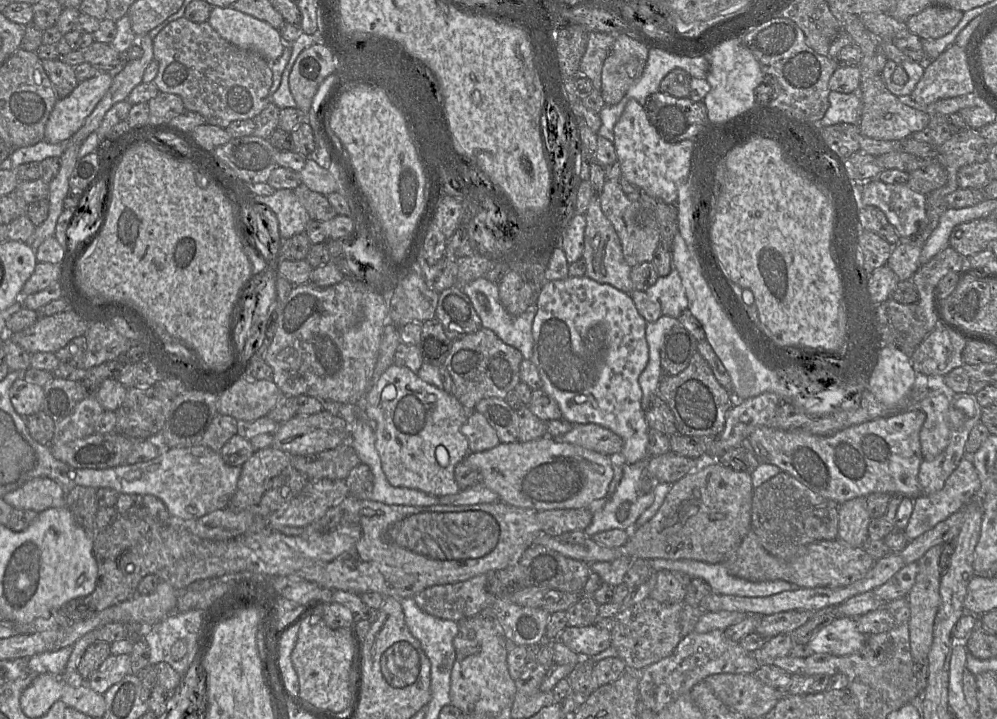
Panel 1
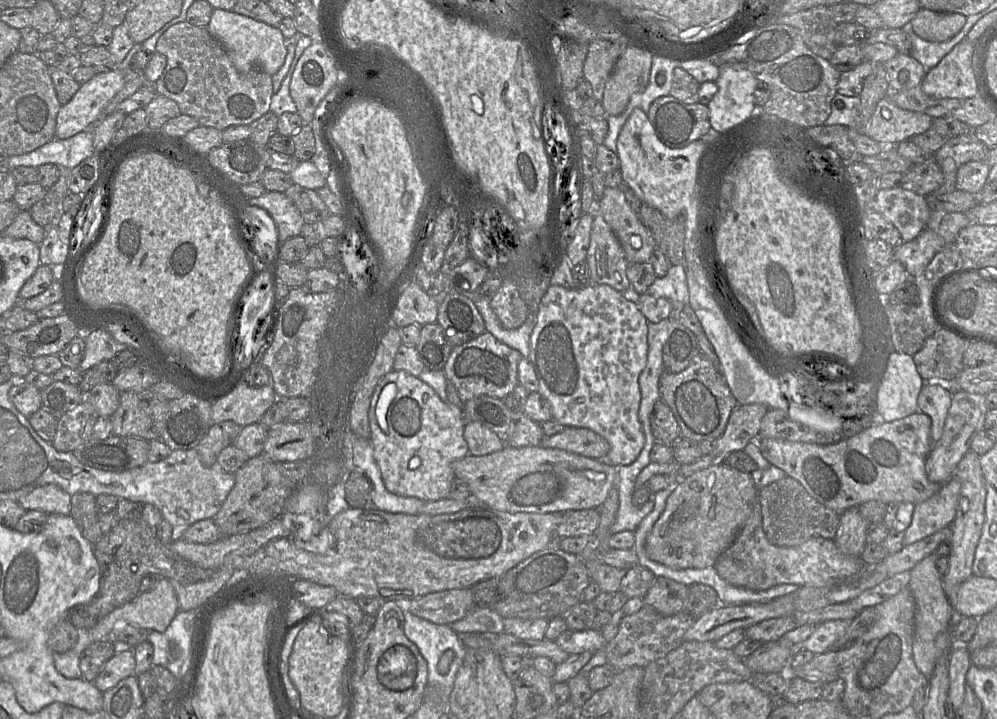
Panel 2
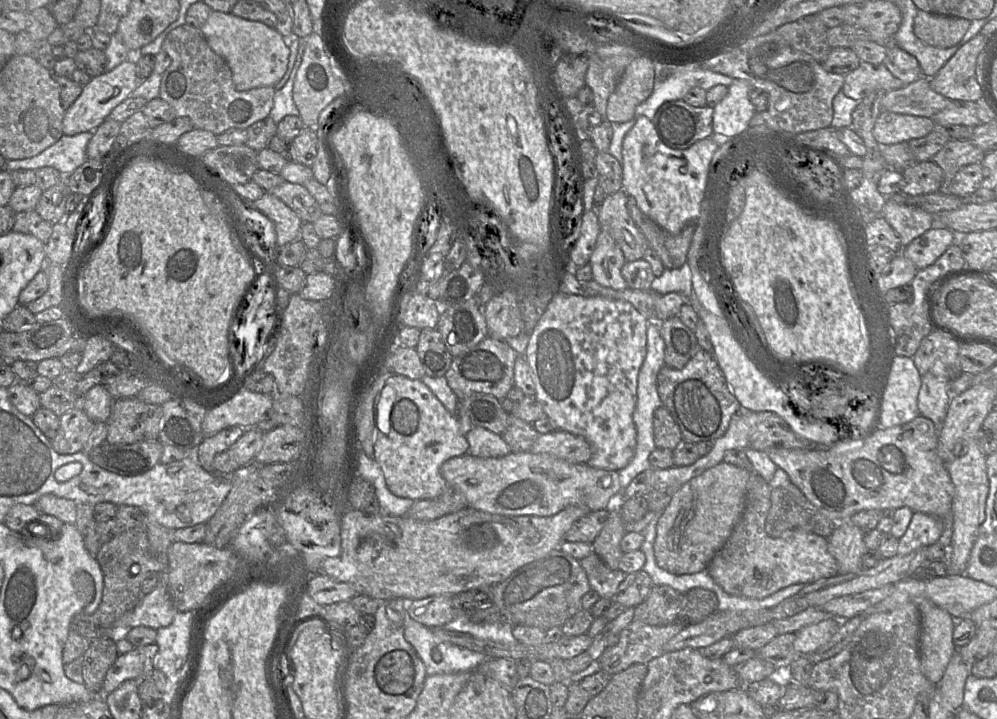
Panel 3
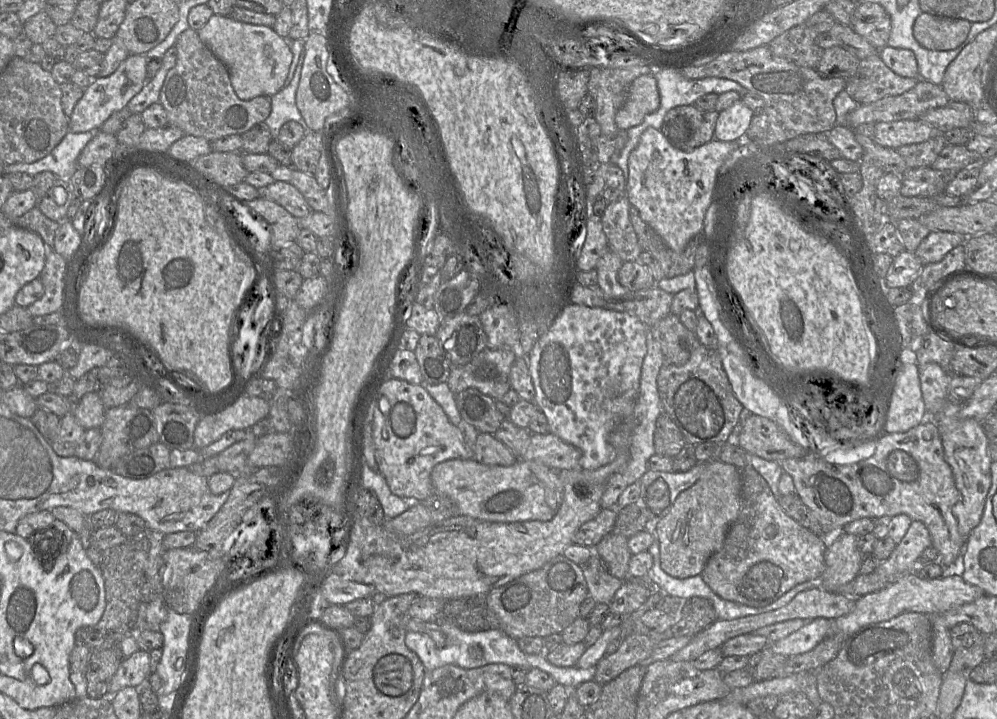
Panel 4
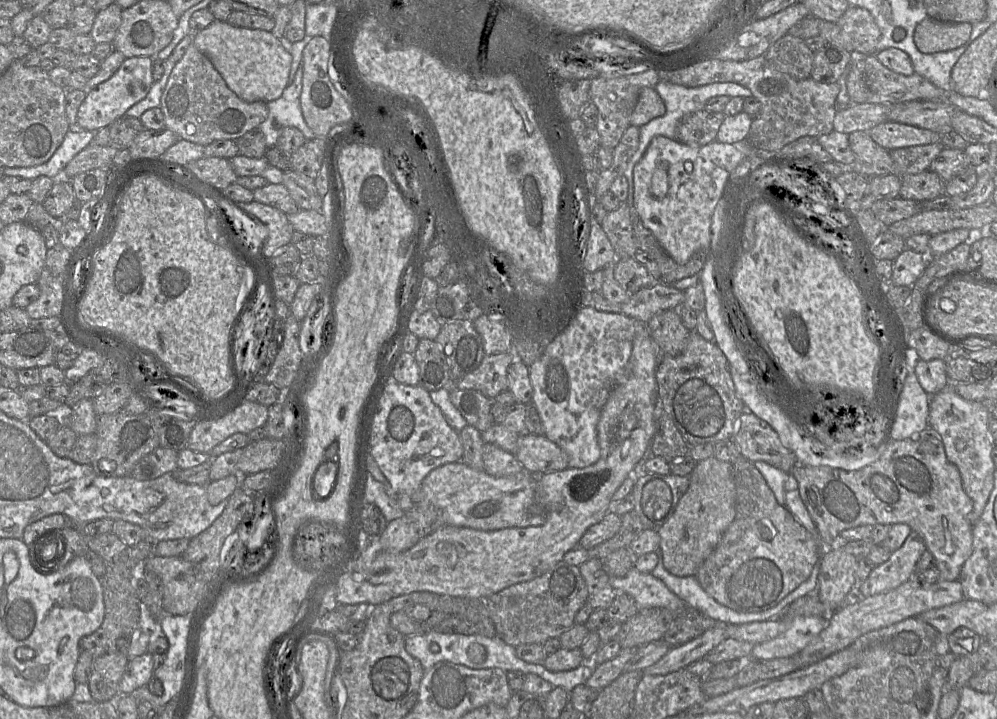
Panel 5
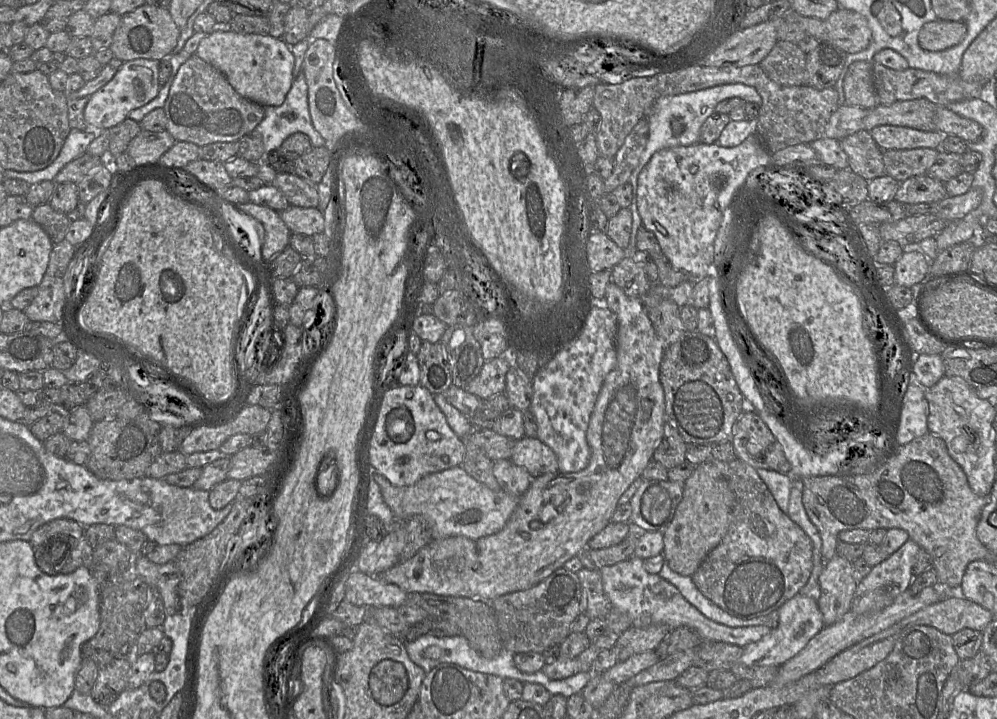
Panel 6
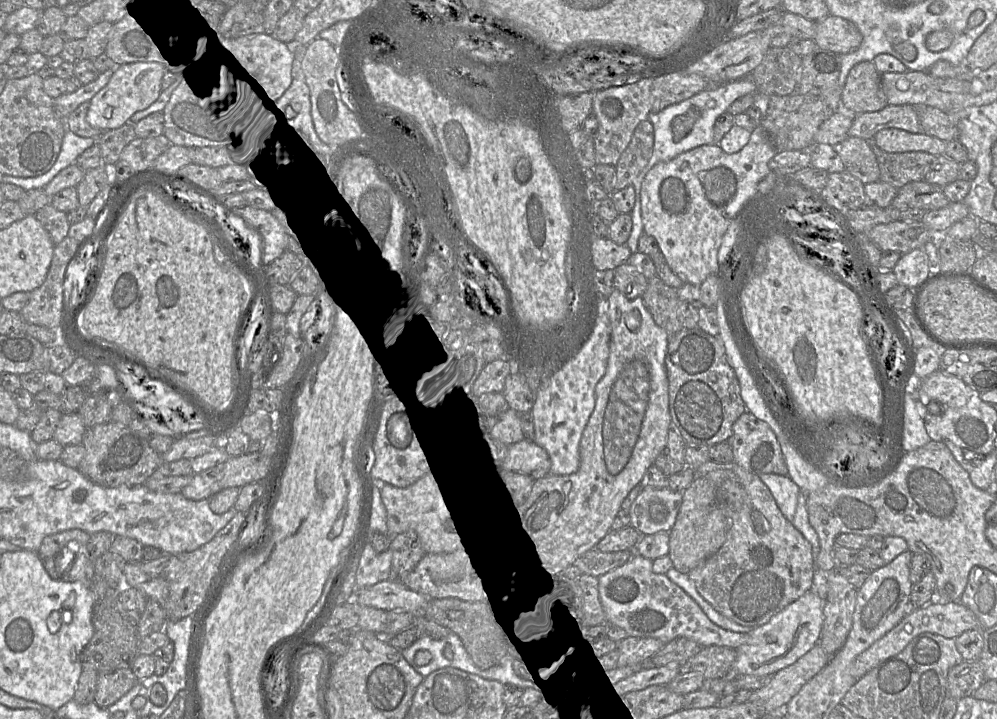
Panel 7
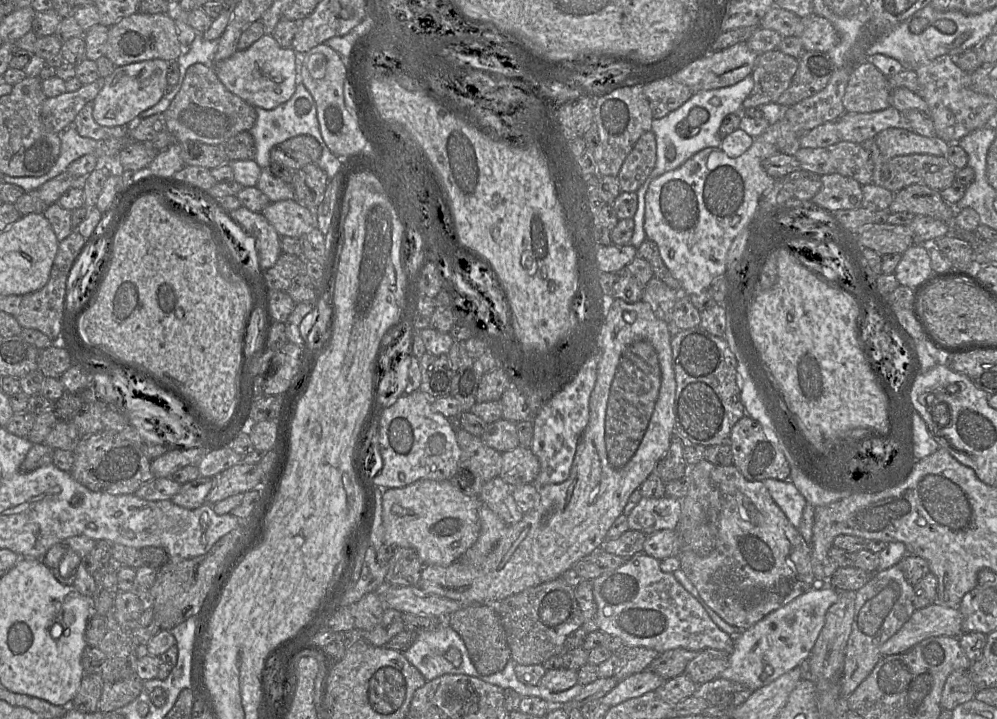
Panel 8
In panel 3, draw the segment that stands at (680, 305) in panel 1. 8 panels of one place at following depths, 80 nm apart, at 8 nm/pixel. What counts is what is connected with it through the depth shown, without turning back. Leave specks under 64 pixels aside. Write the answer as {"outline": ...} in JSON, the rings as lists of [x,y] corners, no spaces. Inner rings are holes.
{"outline":[[[686,262],[676,269],[665,268],[661,276],[654,278],[651,290],[661,295],[678,292],[685,295],[691,304],[696,295],[693,290],[692,273],[689,264]]]}

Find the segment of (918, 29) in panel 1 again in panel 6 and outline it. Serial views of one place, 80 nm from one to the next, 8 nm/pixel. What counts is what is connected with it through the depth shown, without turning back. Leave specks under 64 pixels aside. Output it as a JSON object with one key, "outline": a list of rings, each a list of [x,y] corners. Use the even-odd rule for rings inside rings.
{"outline":[[[937,19],[925,23],[918,34],[920,47],[929,52],[938,52],[959,44],[967,33],[964,22]]]}

